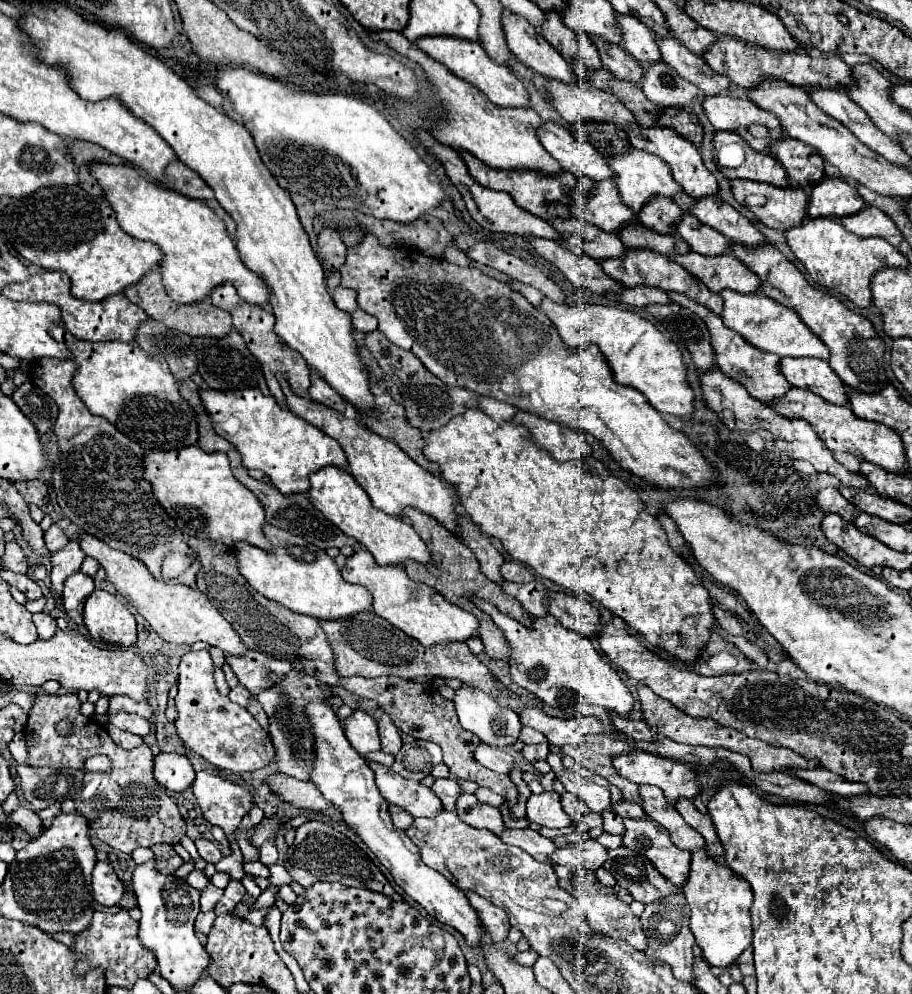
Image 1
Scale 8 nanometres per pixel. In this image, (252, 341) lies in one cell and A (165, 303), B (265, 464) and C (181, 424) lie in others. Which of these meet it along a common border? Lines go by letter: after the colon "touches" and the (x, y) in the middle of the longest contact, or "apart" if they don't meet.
A: touches (225, 310)
B: touches (274, 399)
C: apart

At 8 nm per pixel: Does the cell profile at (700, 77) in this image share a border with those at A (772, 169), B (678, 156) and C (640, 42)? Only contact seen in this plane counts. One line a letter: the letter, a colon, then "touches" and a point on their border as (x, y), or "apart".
A: apart
B: apart
C: touches (657, 47)

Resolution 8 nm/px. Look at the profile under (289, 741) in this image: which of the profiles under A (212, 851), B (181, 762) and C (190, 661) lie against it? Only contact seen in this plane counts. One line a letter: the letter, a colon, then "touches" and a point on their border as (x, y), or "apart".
A: apart
B: apart
C: touches (271, 742)

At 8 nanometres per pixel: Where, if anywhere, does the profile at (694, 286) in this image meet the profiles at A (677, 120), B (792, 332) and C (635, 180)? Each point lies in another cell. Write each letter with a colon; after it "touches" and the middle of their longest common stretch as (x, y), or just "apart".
A: apart
B: touches (722, 304)
C: apart

